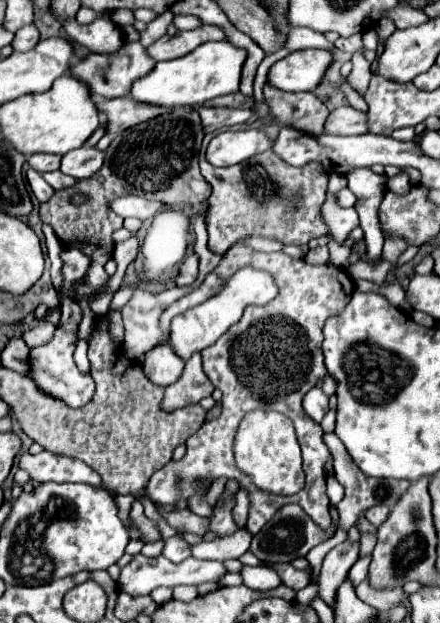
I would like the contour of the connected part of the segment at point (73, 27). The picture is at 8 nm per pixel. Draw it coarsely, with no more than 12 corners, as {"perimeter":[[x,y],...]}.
{"perimeter":[[110,19],[80,25],[62,21],[68,39],[92,53],[114,53],[124,45]]}

